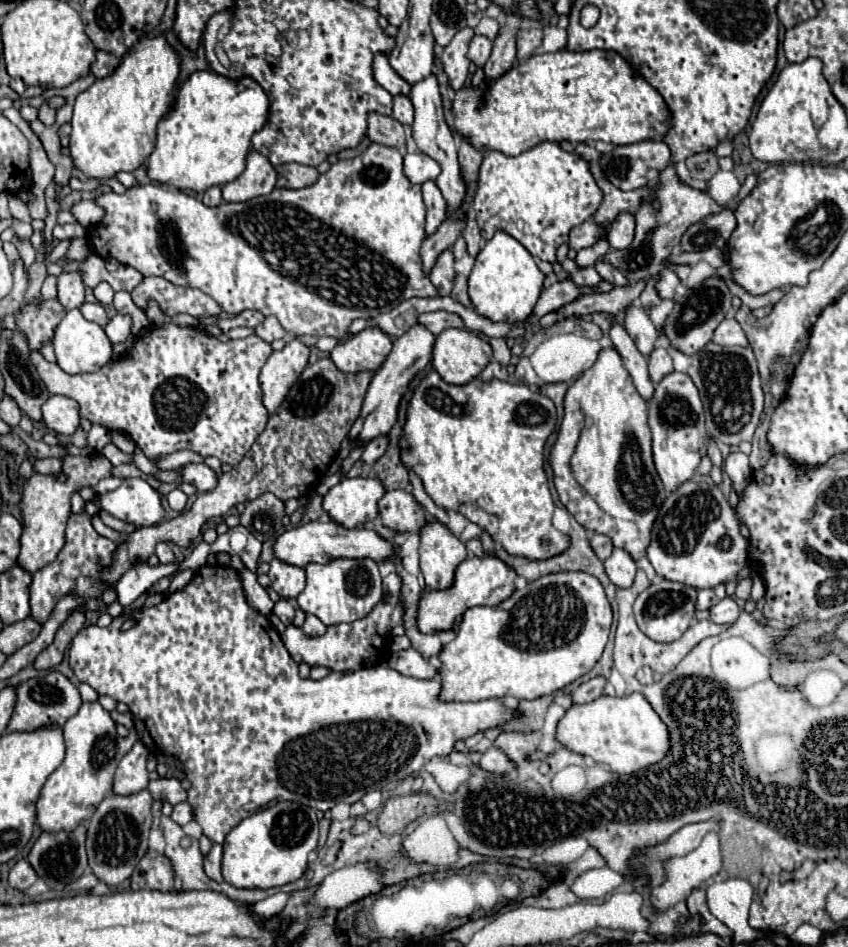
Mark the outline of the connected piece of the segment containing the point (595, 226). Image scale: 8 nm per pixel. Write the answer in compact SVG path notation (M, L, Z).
M589 219L571 231L569 247L573 247L575 251L583 247L593 247L601 237L605 237L605 229L601 227L601 223Z

